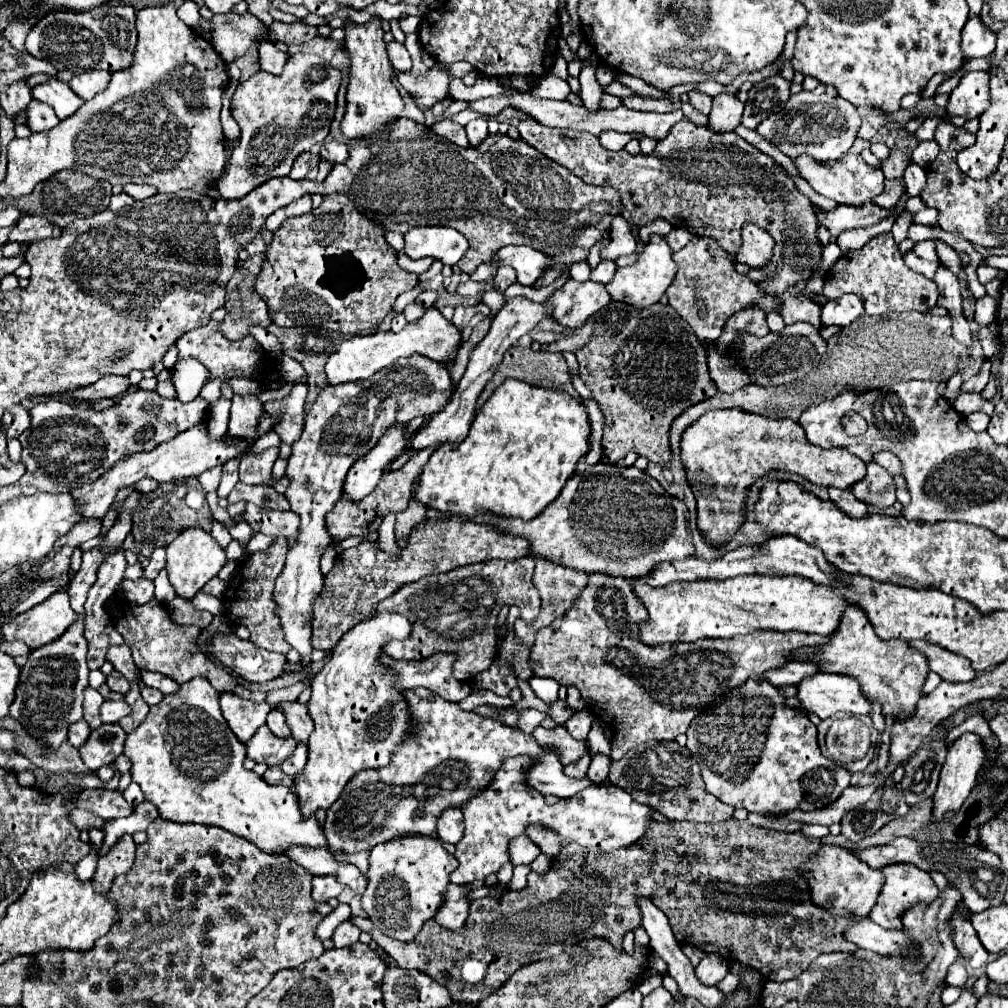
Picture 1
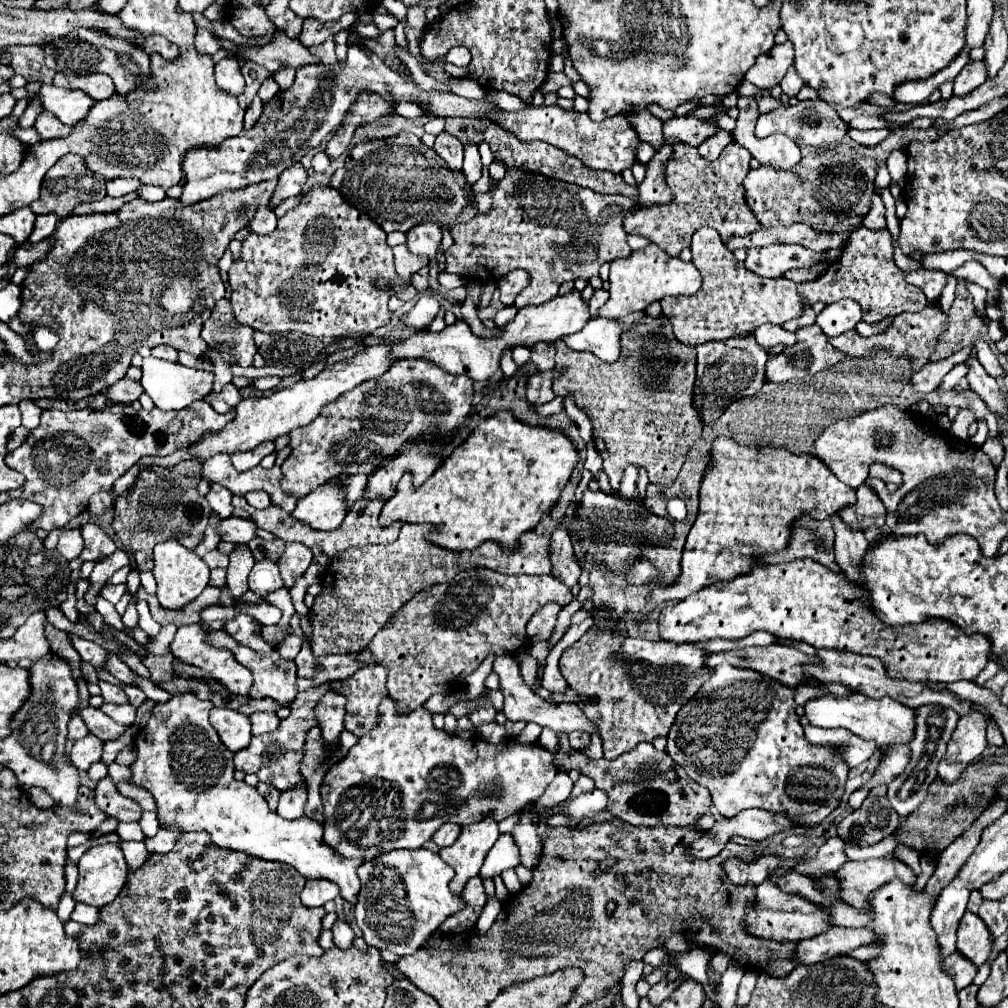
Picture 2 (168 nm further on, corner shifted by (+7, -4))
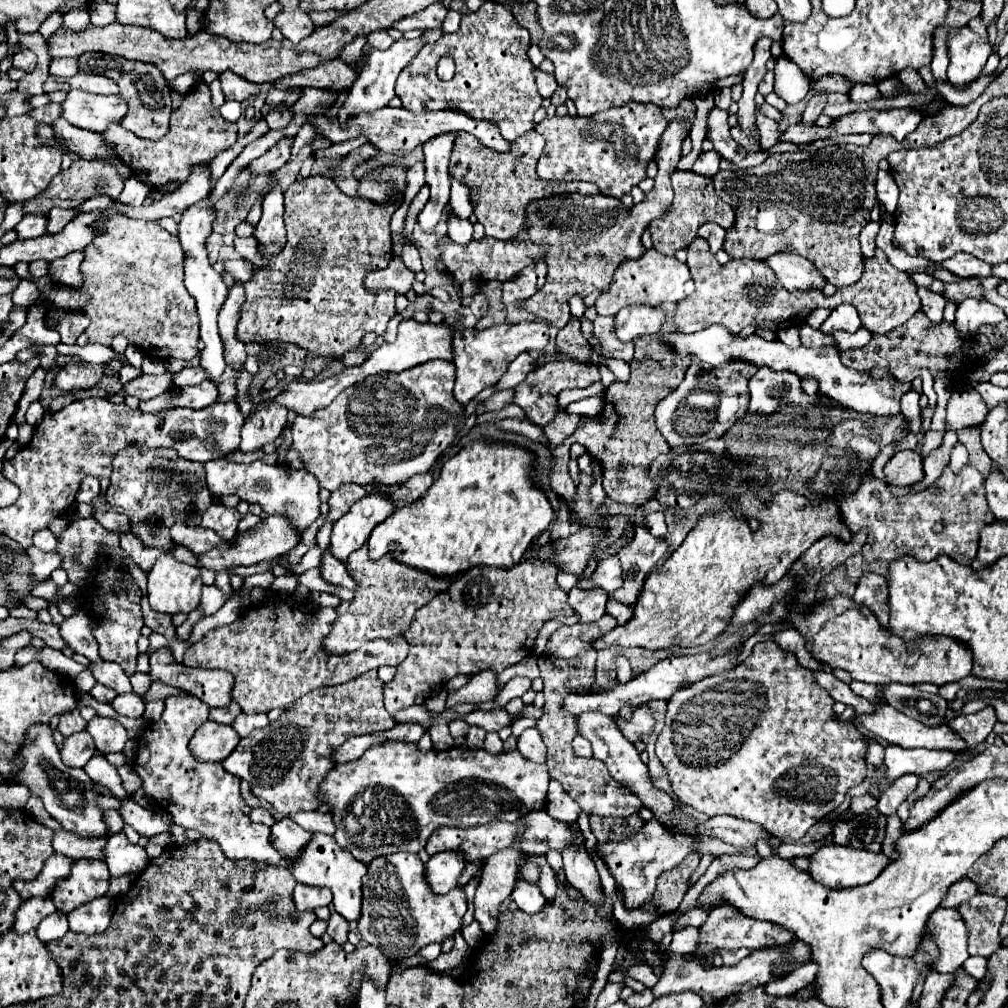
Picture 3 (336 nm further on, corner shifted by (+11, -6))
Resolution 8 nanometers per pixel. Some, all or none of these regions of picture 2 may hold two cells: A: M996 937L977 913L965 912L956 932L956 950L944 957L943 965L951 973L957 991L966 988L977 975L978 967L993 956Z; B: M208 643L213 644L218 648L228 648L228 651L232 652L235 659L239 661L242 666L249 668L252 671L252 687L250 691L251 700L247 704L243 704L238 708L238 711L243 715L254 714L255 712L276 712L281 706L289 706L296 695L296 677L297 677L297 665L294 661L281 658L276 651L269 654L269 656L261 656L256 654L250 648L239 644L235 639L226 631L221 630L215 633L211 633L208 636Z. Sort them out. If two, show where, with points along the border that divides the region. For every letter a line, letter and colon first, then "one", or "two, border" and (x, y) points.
A: two, border (956, 949), (967, 957), (977, 967)
B: two, border (251, 699), (267, 697), (281, 705)

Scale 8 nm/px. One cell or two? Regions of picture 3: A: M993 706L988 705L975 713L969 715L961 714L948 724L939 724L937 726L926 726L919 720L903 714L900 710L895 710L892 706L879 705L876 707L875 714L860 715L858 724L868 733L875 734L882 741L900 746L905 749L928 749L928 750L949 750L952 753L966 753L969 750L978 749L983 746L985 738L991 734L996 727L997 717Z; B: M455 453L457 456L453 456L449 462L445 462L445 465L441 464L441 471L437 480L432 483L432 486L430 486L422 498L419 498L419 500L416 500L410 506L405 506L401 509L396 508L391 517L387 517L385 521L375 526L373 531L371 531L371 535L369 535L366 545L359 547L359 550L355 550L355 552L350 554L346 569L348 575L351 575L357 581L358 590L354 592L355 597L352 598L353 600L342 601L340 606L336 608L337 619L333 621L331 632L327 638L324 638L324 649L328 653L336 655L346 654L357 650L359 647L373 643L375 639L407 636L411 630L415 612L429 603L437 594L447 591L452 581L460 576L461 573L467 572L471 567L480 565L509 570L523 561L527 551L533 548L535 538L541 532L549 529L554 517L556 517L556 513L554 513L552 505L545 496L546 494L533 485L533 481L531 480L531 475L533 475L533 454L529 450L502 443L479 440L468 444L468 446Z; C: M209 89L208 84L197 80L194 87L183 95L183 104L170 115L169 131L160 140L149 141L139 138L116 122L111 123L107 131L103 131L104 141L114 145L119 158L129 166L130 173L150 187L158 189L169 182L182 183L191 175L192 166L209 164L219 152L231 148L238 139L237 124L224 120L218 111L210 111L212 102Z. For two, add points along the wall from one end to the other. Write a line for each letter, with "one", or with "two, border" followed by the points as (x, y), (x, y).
A: two, border (947, 724), (950, 729), (953, 729), (959, 735), (969, 749)
B: two, border (367, 545), (367, 554), (373, 560), (389, 554), (406, 565), (452, 580)
C: one

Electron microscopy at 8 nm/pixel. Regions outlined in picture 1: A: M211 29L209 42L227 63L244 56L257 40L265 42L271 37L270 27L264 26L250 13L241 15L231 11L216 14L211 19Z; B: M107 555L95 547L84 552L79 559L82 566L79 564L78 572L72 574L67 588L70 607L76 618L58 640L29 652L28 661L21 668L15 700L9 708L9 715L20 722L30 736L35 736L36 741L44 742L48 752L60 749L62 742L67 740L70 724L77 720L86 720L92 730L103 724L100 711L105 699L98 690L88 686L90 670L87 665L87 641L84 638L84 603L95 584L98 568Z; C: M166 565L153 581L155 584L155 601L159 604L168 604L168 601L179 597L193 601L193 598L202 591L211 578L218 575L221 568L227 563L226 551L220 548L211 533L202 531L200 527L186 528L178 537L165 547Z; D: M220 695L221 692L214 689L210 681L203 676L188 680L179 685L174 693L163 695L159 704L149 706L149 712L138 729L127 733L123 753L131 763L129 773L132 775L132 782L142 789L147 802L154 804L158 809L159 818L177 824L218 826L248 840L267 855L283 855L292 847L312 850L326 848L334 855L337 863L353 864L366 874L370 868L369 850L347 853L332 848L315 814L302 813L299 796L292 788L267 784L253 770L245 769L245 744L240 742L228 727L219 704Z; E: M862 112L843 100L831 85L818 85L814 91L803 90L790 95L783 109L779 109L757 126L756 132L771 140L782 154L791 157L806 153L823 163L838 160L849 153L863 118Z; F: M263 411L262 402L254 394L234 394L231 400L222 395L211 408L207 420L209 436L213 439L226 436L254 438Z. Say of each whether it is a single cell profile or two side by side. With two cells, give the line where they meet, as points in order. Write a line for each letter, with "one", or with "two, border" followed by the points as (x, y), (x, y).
A: one
B: two, border (88, 687), (83, 691), (83, 718)
C: two, border (165, 569), (167, 579), (173, 587), (176, 596)
D: one
E: one
F: two, border (231, 400), (227, 427), (228, 435)

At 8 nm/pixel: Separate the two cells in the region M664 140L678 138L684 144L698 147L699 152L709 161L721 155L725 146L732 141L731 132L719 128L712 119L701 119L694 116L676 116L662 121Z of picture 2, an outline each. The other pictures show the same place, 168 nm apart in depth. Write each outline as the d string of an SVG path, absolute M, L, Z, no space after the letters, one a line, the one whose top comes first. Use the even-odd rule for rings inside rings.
M676 116L662 121L662 135L664 140L678 138L691 147L699 147L703 140L710 139L718 132L718 125L712 119L701 119L694 116Z
M718 127L718 132L715 132L714 136L710 136L710 139L703 140L698 150L707 160L713 161L721 155L722 150L724 150L725 146L731 141L731 132L727 132L727 130Z

